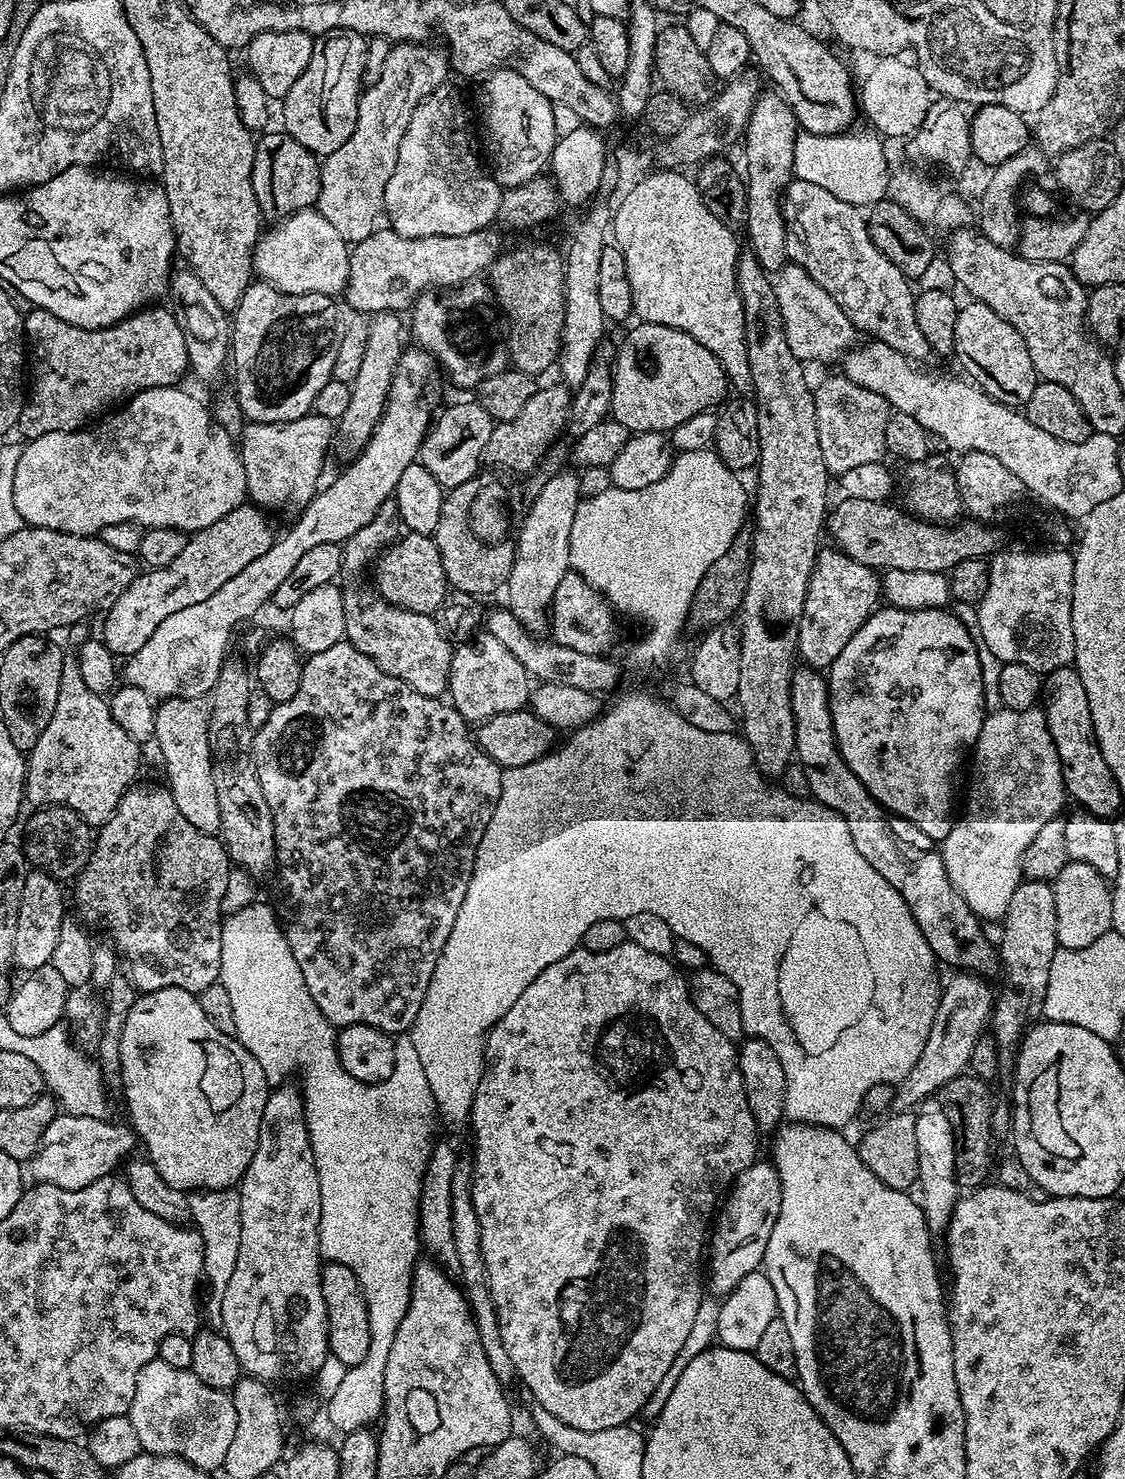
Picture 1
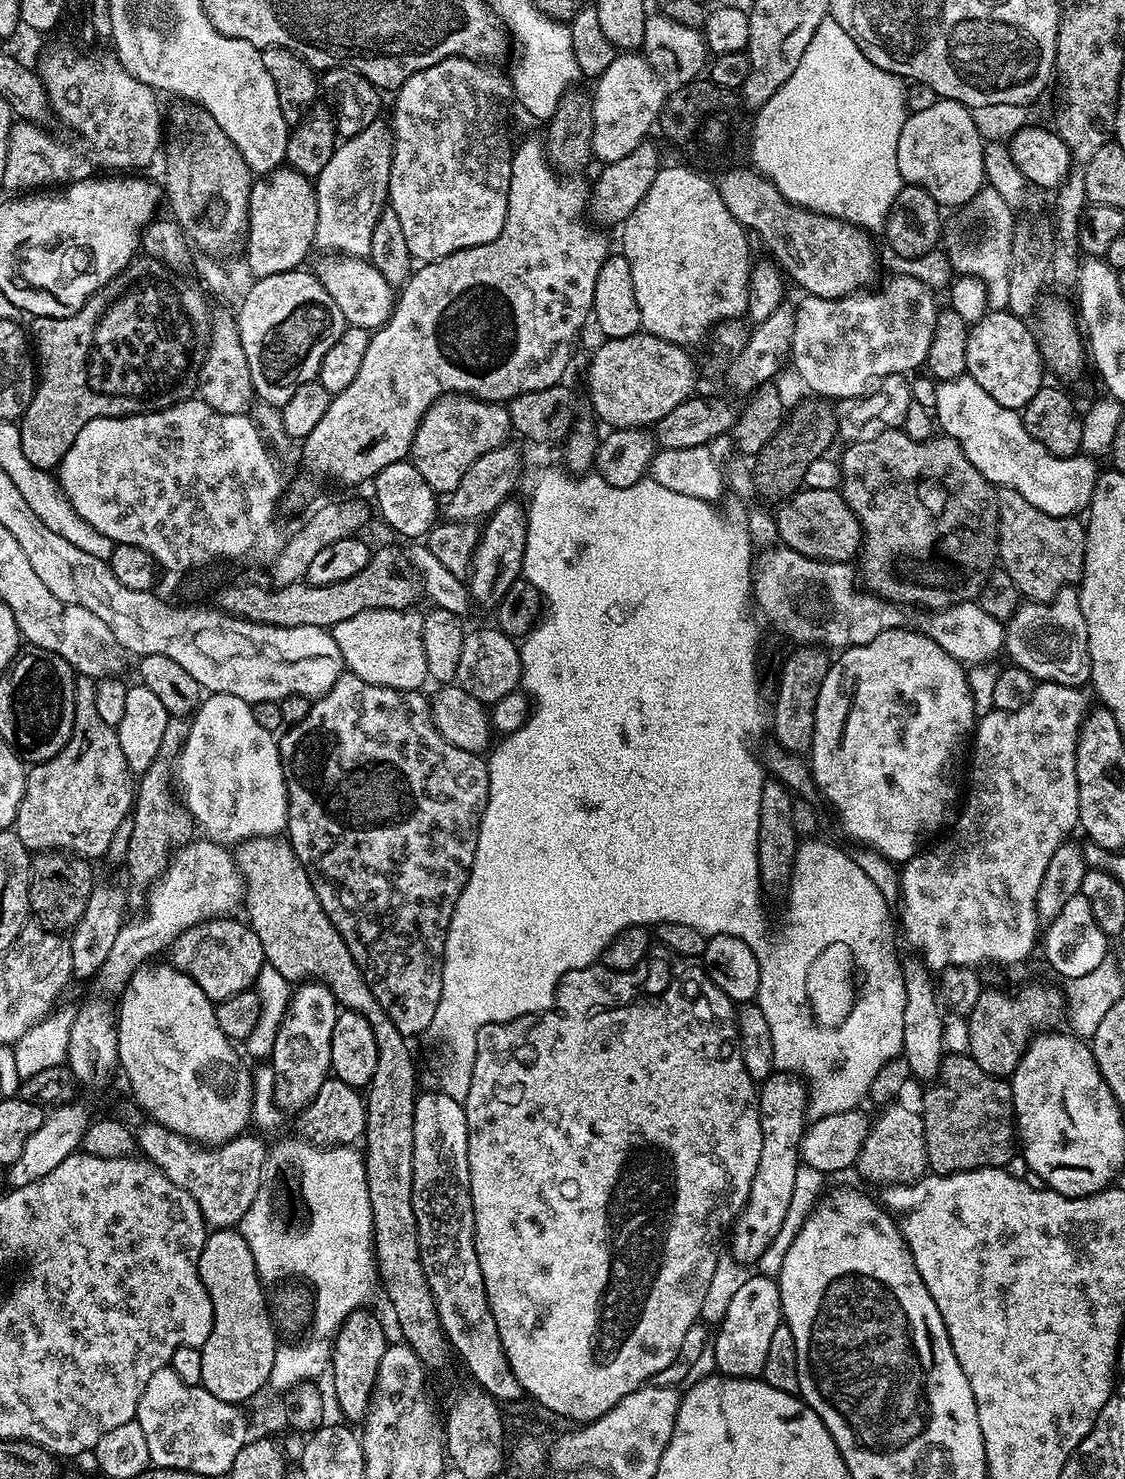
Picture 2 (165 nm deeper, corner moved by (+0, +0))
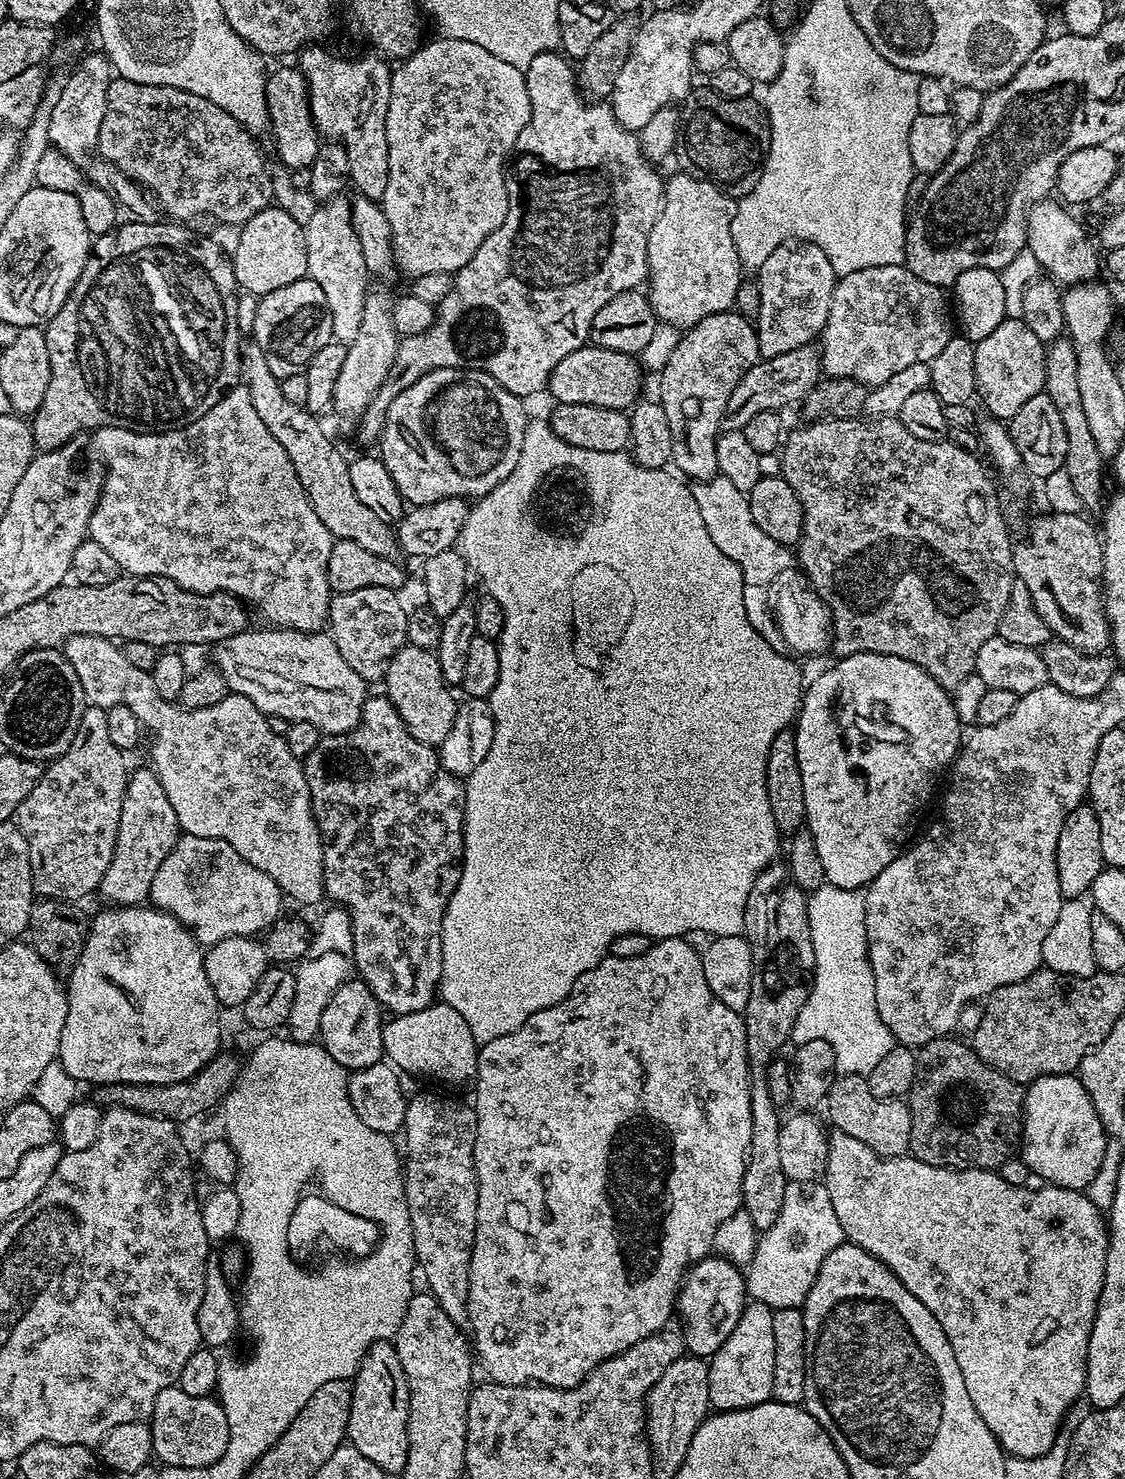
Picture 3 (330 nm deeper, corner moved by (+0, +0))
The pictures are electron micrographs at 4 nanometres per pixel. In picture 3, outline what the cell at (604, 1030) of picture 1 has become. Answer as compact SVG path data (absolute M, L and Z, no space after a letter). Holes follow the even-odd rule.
M672 936L672 937L670 937L670 938L669 938L669 940L658 940L658 941L655 941L655 943L653 943L653 945L652 945L652 947L651 947L651 948L648 948L648 949L647 949L647 950L646 950L646 954L642 954L642 955L641 955L641 956L639 956L639 957L638 957L638 958L618 958L618 957L617 957L617 956L613 956L613 955L611 955L611 954L609 954L609 955L607 955L607 956L605 956L605 957L604 957L604 960L603 960L603 961L602 961L602 962L598 962L598 966L594 966L594 970L586 970L586 974L582 974L582 975L581 975L581 976L579 976L579 977L578 977L578 979L576 979L576 981L575 981L575 982L574 982L574 986L573 986L573 987L572 987L572 993L571 993L571 994L569 994L569 995L568 995L568 996L567 996L567 998L566 998L566 999L564 999L564 1000L563 1000L563 1001L562 1001L562 1002L558 1002L558 1003L557 1003L557 1004L555 1004L555 1005L554 1005L554 1006L550 1006L550 1007L549 1007L549 1008L547 1008L547 1009L546 1009L546 1010L538 1010L538 1011L537 1011L537 1012L536 1012L536 1013L534 1013L534 1015L533 1015L533 1016L531 1016L531 1017L530 1017L530 1018L526 1018L526 1022L525 1022L525 1023L524 1023L524 1024L523 1024L523 1025L522 1025L522 1027L521 1027L521 1028L519 1028L519 1029L518 1029L518 1030L514 1030L514 1031L513 1031L513 1032L511 1032L511 1033L510 1033L510 1034L502 1034L502 1035L501 1035L501 1036L499 1036L499 1037L498 1037L498 1038L494 1038L494 1039L493 1039L493 1040L491 1040L491 1041L490 1041L490 1042L486 1042L486 1043L485 1043L485 1044L481 1044L481 1045L479 1045L479 1052L478 1052L478 1054L477 1054L477 1076L476 1076L476 1080L475 1080L475 1083L474 1083L474 1090L476 1090L476 1100L475 1100L475 1099L474 1099L474 1107L475 1107L475 1109L476 1109L476 1141L475 1141L475 1142L474 1142L474 1170L475 1170L475 1171L476 1171L476 1185L477 1185L477 1186L478 1186L478 1214L477 1214L477 1215L476 1215L476 1237L475 1237L475 1238L474 1238L474 1246L473 1246L473 1247L472 1247L472 1257L471 1257L471 1258L470 1258L470 1294L469 1294L469 1295L468 1295L468 1324L469 1324L469 1325L470 1325L470 1329L471 1329L471 1328L472 1328L472 1332L471 1332L471 1331L470 1331L470 1340L471 1340L471 1343L472 1343L472 1344L473 1344L473 1345L474 1345L474 1356L475 1356L475 1359L476 1359L476 1360L477 1360L477 1361L478 1361L478 1364L479 1364L479 1367L480 1367L480 1364L481 1364L481 1366L482 1366L482 1367L484 1367L484 1372L485 1372L485 1374L486 1374L486 1375L488 1375L488 1376L485 1376L485 1377L487 1377L487 1379L488 1379L488 1380L489 1380L489 1381L491 1381L491 1383L493 1383L493 1384L544 1384L544 1385L545 1385L545 1386L547 1386L547 1388L573 1388L573 1386L574 1386L574 1385L575 1385L575 1384L581 1384L581 1383L582 1383L582 1381L583 1381L583 1380L587 1380L587 1379L588 1379L588 1376L589 1376L589 1374L590 1374L590 1373L591 1373L591 1372L593 1372L593 1371L594 1371L594 1369L595 1369L595 1368L596 1368L596 1367L598 1367L598 1365L599 1365L599 1364L601 1364L601 1363L602 1363L602 1362L603 1362L603 1360L608 1360L608 1359L610 1359L610 1358L611 1358L611 1357L612 1357L612 1356L617 1356L617 1355L618 1355L618 1354L622 1354L622 1353L623 1353L623 1352L624 1352L624 1351L625 1351L625 1350L626 1350L626 1349L628 1349L628 1348L629 1348L629 1347L630 1347L630 1346L634 1346L634 1345L635 1345L635 1344L637 1344L637 1343L638 1343L638 1342L642 1342L642 1341L643 1341L643 1340L644 1340L644 1339L645 1339L645 1338L647 1338L647 1337L648 1337L648 1336L653 1336L653 1335L654 1335L654 1333L655 1333L655 1332L662 1332L662 1331L665 1331L665 1329L667 1329L667 1328L668 1328L668 1327L669 1327L669 1324L668 1324L668 1319L670 1319L670 1318L671 1318L671 1316L672 1316L672 1319L673 1319L673 1316L674 1316L674 1309L675 1309L675 1306L676 1306L676 1297L677 1297L677 1296L679 1296L679 1295L680 1295L680 1289L681 1289L681 1287L682 1287L682 1285L683 1285L683 1283L684 1283L684 1277L685 1277L685 1276L687 1276L687 1275L688 1275L688 1269L689 1269L689 1267L690 1267L690 1265L694 1265L694 1264L697 1264L697 1263L698 1263L698 1261L700 1261L700 1260L703 1260L703 1259L704 1259L704 1257L705 1257L705 1256L707 1256L707 1255L709 1255L709 1253L711 1253L711 1252L712 1252L712 1251L713 1251L713 1242L714 1242L714 1236L715 1236L715 1235L716 1235L716 1233L717 1233L717 1231L718 1231L718 1226L721 1226L721 1225L722 1225L722 1222L726 1222L726 1220L727 1220L727 1219L728 1219L728 1218L730 1218L730 1217L731 1217L731 1216L732 1216L732 1215L733 1215L733 1214L734 1214L734 1213L736 1213L736 1212L738 1212L738 1211L741 1211L741 1208L742 1208L742 1205L743 1205L743 1203L744 1203L744 1198L743 1198L743 1192L742 1192L742 1184L743 1184L743 1178L744 1178L744 1171L745 1171L745 1170L746 1170L746 1166L747 1166L747 1165L748 1165L748 1147L749 1147L749 1146L750 1146L750 1086L751 1086L751 1085L752 1085L752 1081L751 1081L751 1079L750 1079L750 1073L749 1073L749 1070L748 1070L748 1051L747 1051L747 1050L746 1050L746 1030L745 1030L745 1029L744 1029L744 1017L743 1017L743 1015L741 1015L741 1013L739 1013L739 1012L735 1012L735 1011L734 1011L734 1010L732 1010L732 1009L728 1009L728 1008L727 1008L727 1007L726 1007L726 1006L724 1006L724 1005L723 1005L723 1004L722 1004L722 1002L720 1002L720 1001L719 1001L719 1000L718 1000L718 998L716 998L716 997L715 997L715 994L714 994L714 991L713 991L713 990L710 990L710 986L708 986L708 985L707 985L707 982L706 982L706 976L705 976L705 974L704 974L704 973L703 973L703 962L702 962L702 960L701 960L701 953L699 953L699 952L697 952L697 951L696 951L696 949L694 949L694 948L691 948L691 946L690 946L690 945L689 945L689 944L688 944L688 942L687 942L687 939L684 939L684 938L681 938L681 937L679 937L679 936Z

